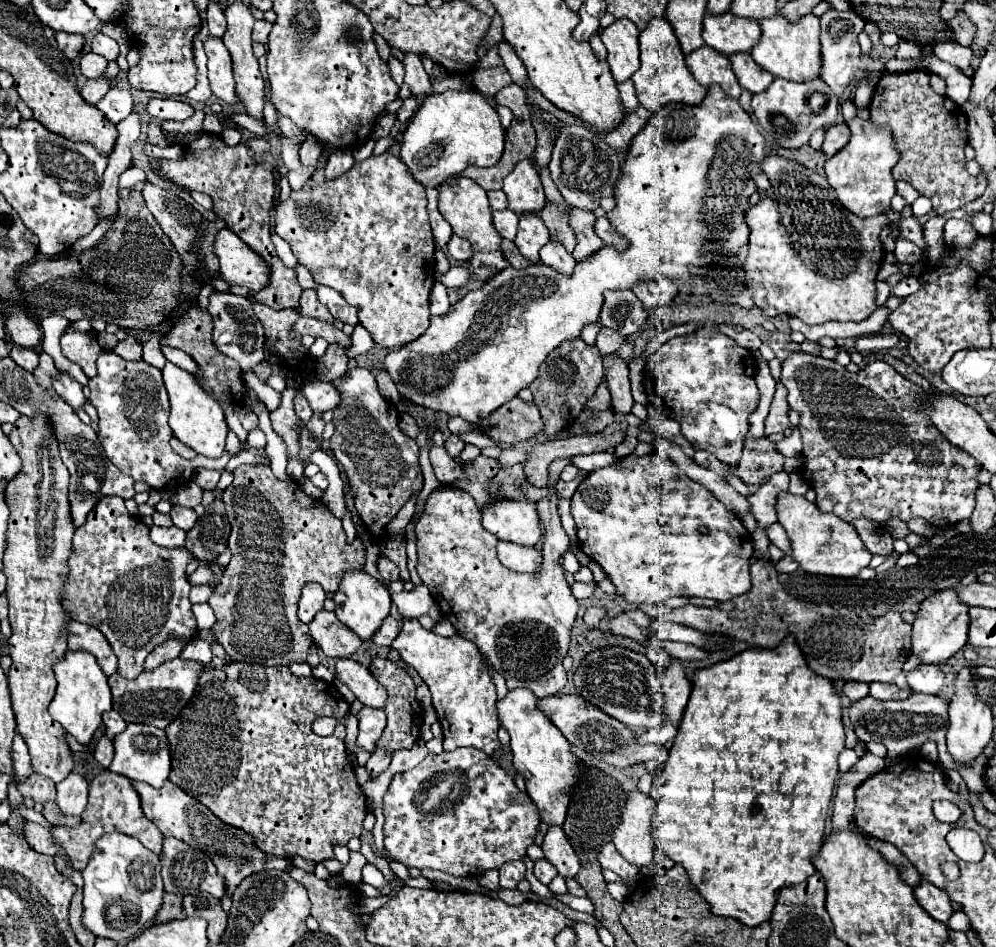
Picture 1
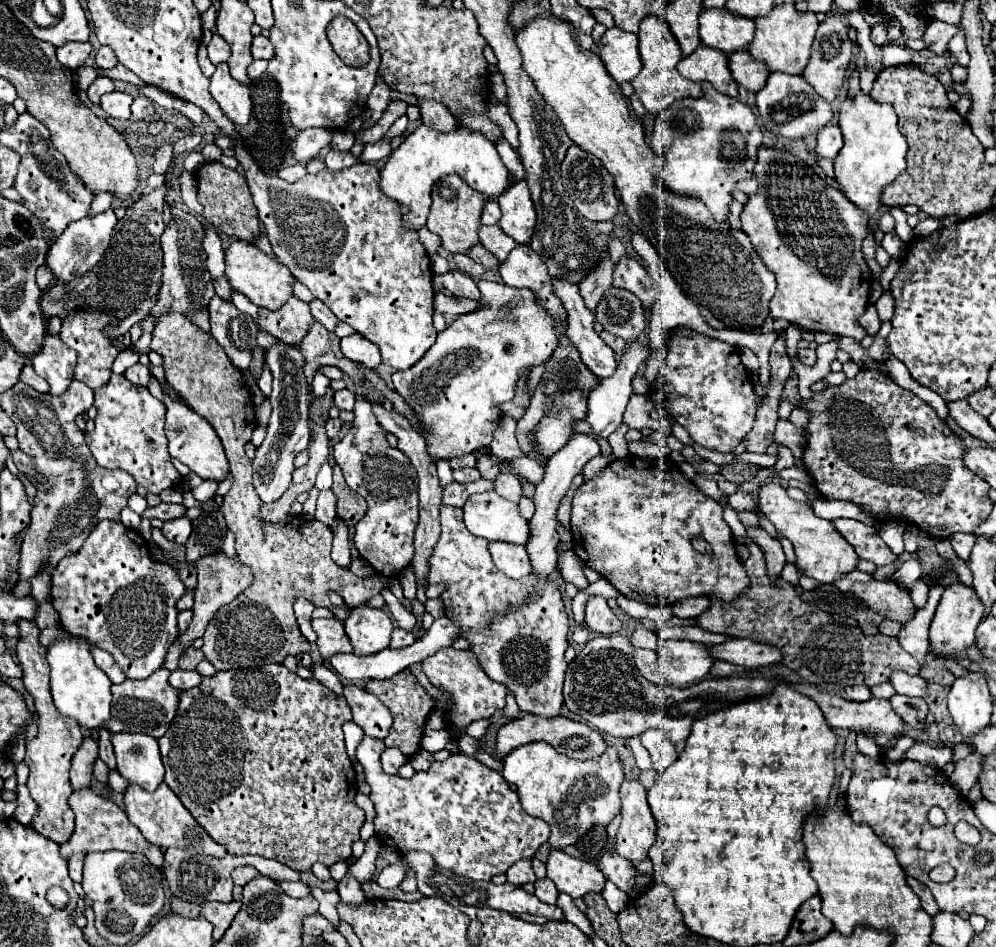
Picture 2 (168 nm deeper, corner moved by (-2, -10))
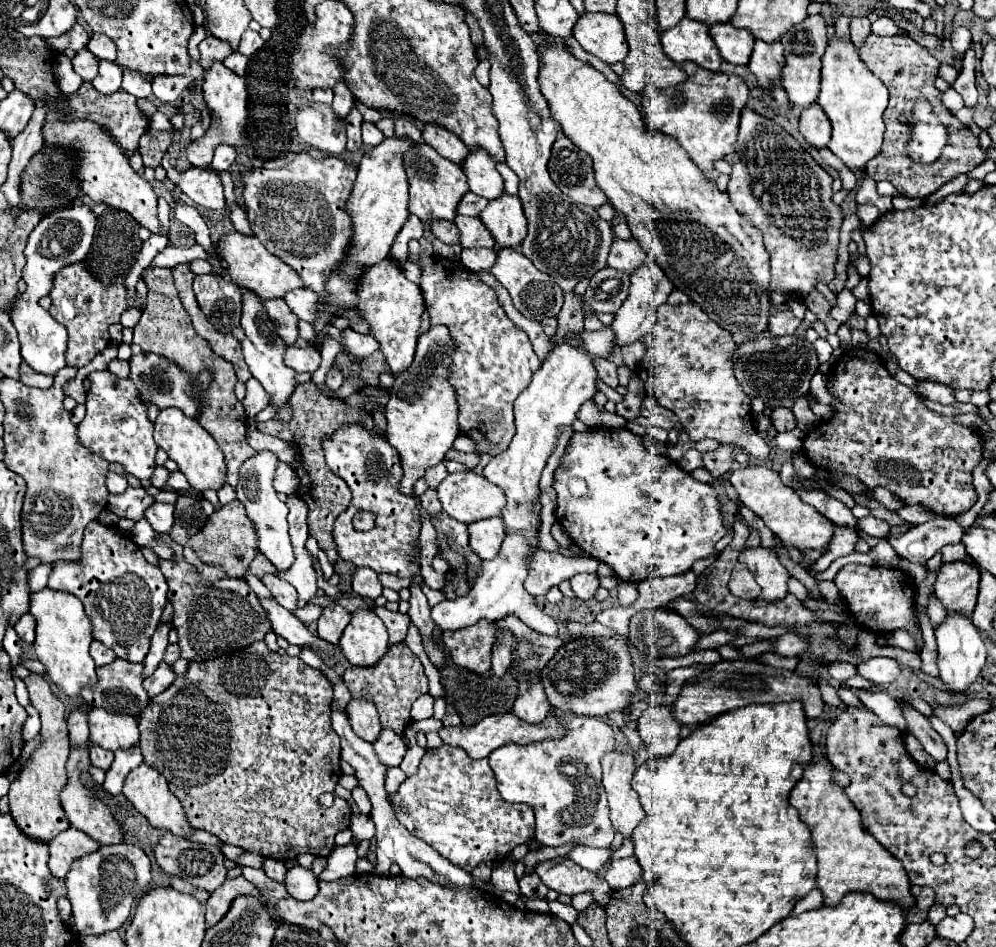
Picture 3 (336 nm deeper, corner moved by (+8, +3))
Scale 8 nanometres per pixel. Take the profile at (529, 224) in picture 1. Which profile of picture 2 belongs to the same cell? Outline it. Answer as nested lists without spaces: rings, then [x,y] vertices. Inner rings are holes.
[[[518,244],[508,254],[504,264],[500,266],[500,276],[510,286],[534,290],[538,296],[538,302],[550,306],[550,310],[558,310],[558,314],[562,314],[562,318],[566,318],[566,310],[564,310],[562,302],[554,294],[546,264],[528,244]]]

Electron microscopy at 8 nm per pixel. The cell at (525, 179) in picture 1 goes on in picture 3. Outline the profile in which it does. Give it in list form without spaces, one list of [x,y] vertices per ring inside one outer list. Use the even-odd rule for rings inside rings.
[[[508,193],[498,197],[496,201],[490,201],[480,213],[480,221],[490,231],[498,247],[516,249],[526,237],[526,221],[520,199]]]

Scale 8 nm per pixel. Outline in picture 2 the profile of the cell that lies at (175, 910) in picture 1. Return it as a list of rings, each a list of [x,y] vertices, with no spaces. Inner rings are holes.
[[[172,898],[172,912],[186,916],[186,918],[196,918],[196,916],[200,916],[200,906],[190,904],[190,902],[182,902],[180,898]]]

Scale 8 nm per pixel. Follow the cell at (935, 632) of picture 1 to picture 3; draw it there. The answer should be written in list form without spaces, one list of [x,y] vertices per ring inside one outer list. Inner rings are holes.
[[[968,561],[942,563],[934,585],[934,595],[944,603],[946,611],[972,615],[972,609],[976,607],[978,581],[980,571],[976,565],[968,565]]]

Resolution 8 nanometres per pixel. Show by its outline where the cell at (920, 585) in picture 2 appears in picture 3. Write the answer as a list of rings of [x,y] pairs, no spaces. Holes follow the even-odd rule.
[[[960,543],[956,545],[944,545],[942,547],[942,559],[944,561],[964,561],[966,559],[966,551]]]

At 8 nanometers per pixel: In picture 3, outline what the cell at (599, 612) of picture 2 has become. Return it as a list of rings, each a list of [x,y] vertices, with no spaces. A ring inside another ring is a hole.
[[[578,573],[578,575],[574,575],[570,579],[570,585],[572,585],[576,597],[582,599],[582,601],[592,599],[594,593],[596,593],[596,589],[600,587],[598,575],[594,575],[594,573]]]

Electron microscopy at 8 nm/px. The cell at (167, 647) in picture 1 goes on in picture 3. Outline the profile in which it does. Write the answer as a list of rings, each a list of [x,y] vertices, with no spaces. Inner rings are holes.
[[[238,501],[224,505],[218,513],[208,517],[206,525],[184,545],[184,559],[192,563],[200,577],[206,581],[218,581],[224,577],[242,577],[244,569],[252,563],[256,555],[256,535],[252,533],[252,525],[248,525],[248,517],[244,507]]]

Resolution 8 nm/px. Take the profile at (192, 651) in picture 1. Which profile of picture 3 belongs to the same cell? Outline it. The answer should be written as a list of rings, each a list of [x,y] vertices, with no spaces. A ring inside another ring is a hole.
[[[162,663],[160,669],[156,669],[156,673],[154,673],[152,677],[148,677],[148,679],[142,681],[142,685],[144,685],[148,697],[152,699],[152,697],[156,697],[158,693],[162,693],[174,679],[176,679],[176,675],[174,675],[172,667],[166,665],[166,663]]]

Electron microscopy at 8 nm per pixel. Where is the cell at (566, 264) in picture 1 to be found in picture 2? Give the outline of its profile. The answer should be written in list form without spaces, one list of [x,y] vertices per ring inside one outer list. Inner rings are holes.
[[[552,278],[554,292],[562,300],[566,312],[568,312],[568,330],[566,336],[574,342],[574,346],[580,350],[582,362],[598,376],[608,378],[616,372],[616,354],[610,346],[602,342],[602,338],[594,332],[594,314],[586,310],[586,304],[582,302],[582,296],[578,292],[578,284],[572,284],[562,278]]]

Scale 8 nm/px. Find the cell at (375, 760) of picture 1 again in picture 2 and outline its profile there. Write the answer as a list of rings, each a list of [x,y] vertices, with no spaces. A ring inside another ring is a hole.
[[[386,748],[386,750],[382,752],[382,768],[384,768],[384,772],[388,772],[388,774],[396,774],[398,768],[400,768],[404,762],[408,762],[408,760],[400,754],[398,748]]]

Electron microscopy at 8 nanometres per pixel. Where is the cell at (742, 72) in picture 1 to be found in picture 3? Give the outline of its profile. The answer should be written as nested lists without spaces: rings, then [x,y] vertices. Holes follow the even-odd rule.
[[[720,23],[710,27],[710,35],[724,61],[732,65],[748,65],[754,49],[754,37],[748,29],[734,29],[730,23]]]

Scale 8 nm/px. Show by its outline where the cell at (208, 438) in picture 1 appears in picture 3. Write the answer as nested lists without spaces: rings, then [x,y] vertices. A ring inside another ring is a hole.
[[[178,409],[160,411],[154,423],[154,441],[168,453],[168,459],[176,461],[178,469],[186,475],[190,487],[194,487],[196,491],[206,491],[206,489],[218,491],[224,485],[226,479],[224,455],[216,445],[216,441],[212,439],[212,435],[204,431],[196,419],[184,417],[184,413],[180,413]]]

